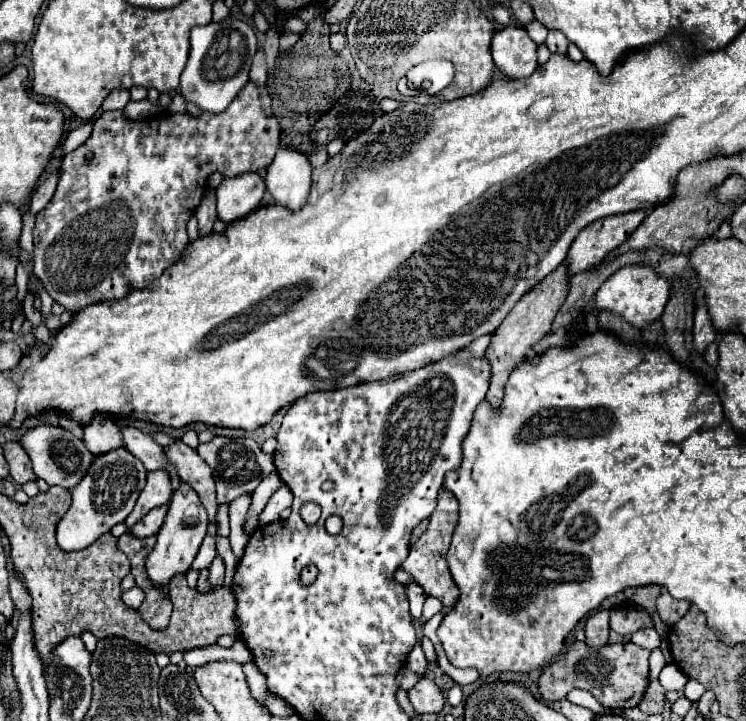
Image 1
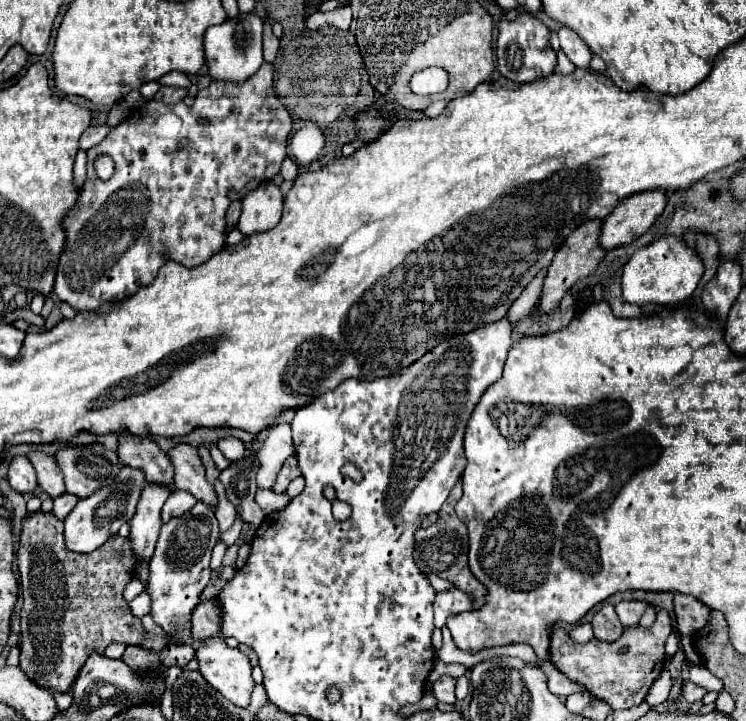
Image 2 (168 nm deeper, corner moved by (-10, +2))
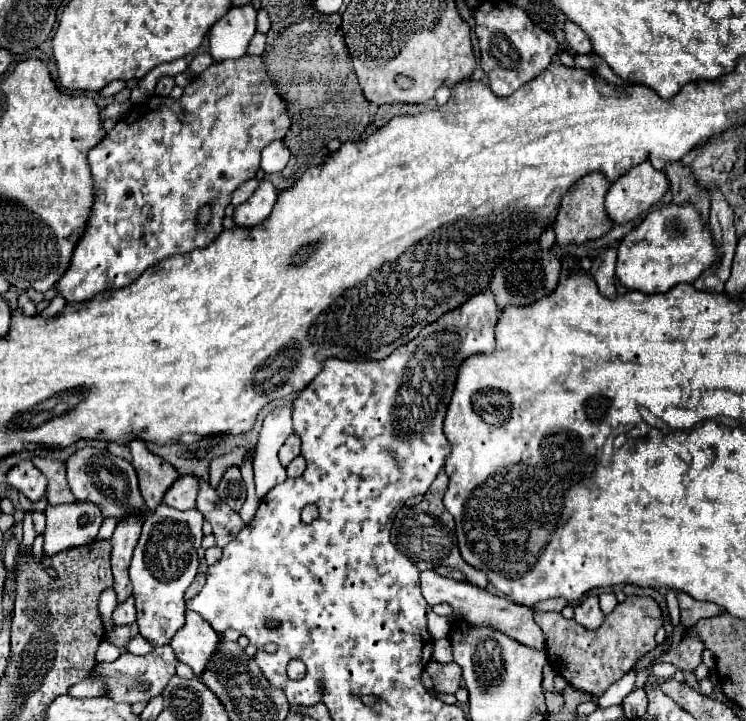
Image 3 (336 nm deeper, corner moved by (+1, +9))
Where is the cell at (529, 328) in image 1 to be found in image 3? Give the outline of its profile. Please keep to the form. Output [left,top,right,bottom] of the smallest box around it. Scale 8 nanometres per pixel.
[554,172,612,246]

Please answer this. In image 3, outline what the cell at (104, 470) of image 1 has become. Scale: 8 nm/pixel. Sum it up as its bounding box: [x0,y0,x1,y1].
[44,502,104,554]

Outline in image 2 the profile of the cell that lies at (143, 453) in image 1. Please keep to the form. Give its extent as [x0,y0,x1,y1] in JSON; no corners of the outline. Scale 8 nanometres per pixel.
[169,443,217,509]

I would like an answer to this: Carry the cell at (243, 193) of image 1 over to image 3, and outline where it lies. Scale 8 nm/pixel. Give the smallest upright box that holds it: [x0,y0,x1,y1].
[234,180,276,226]

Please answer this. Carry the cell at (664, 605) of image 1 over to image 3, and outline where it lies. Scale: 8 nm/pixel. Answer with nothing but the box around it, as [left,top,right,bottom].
[676,592,724,628]

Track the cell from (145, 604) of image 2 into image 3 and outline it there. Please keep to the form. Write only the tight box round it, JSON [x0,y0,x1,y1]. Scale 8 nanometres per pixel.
[112,596,136,624]

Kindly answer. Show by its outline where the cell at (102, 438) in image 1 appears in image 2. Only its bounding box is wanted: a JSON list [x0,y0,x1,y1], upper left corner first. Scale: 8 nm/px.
[119,435,173,487]

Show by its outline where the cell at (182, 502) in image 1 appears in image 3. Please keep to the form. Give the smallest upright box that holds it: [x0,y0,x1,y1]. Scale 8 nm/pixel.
[130,504,204,646]

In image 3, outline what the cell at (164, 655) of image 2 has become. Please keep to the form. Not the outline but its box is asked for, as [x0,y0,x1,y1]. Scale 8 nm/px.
[128,636,156,654]

